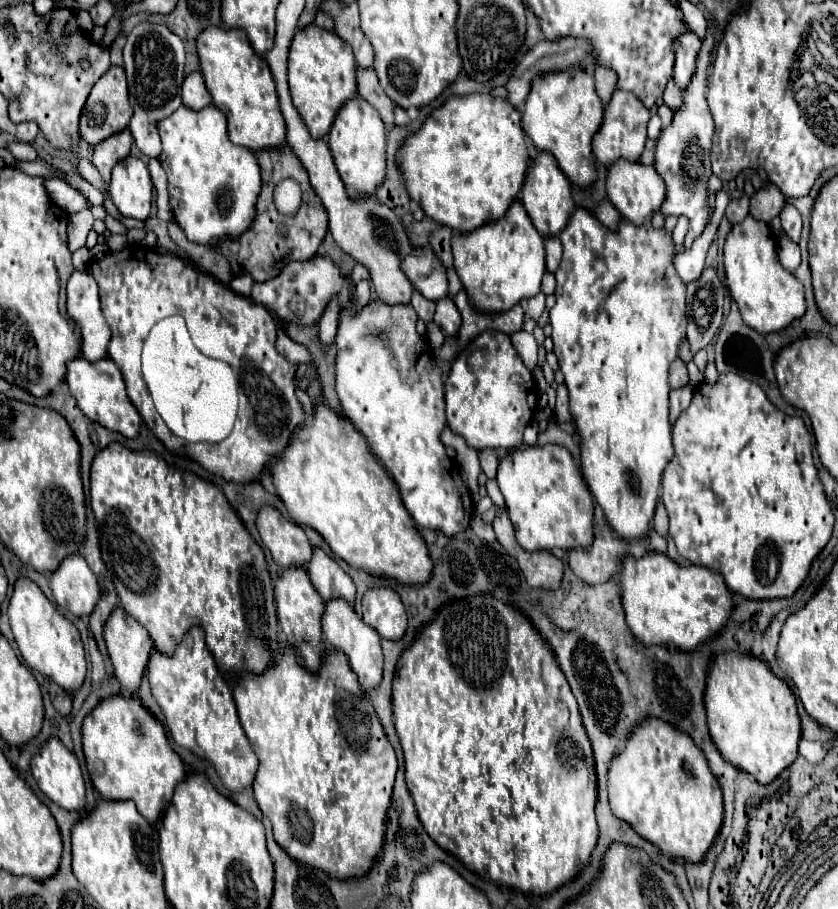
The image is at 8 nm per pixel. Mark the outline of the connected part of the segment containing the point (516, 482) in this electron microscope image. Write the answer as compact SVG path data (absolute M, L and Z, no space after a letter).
M520 445L502 455L496 475L518 543L526 551L588 549L594 539L594 503L572 455L560 445Z

